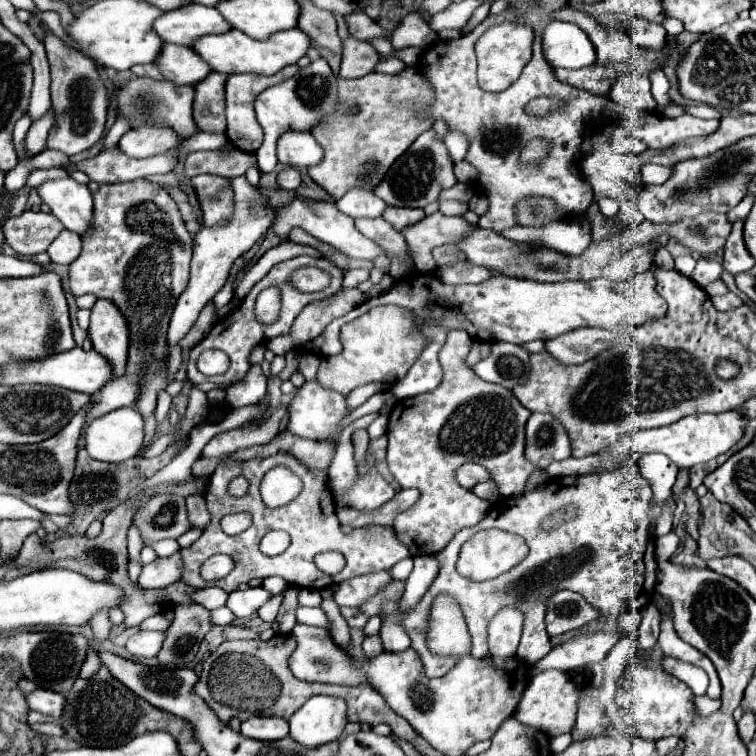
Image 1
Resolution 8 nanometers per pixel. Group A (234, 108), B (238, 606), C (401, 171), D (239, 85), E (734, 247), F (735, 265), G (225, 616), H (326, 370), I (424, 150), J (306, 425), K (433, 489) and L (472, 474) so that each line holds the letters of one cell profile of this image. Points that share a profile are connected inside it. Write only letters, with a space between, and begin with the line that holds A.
A D
B
C I
E F
G
H
J
K
L

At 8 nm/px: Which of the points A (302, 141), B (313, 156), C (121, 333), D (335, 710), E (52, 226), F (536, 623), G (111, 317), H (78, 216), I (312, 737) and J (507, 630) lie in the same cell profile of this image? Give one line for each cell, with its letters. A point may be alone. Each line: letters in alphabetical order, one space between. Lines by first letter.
A B
C G
D I
E
F
H
J

